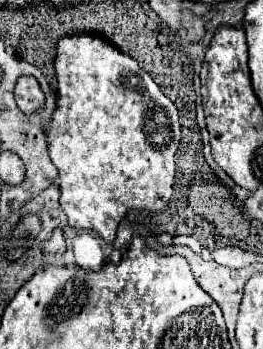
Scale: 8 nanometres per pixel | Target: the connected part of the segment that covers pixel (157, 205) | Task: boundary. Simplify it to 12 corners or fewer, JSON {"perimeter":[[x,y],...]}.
{"perimeter":[[100,31],[56,45],[70,227],[162,211],[178,107]]}

